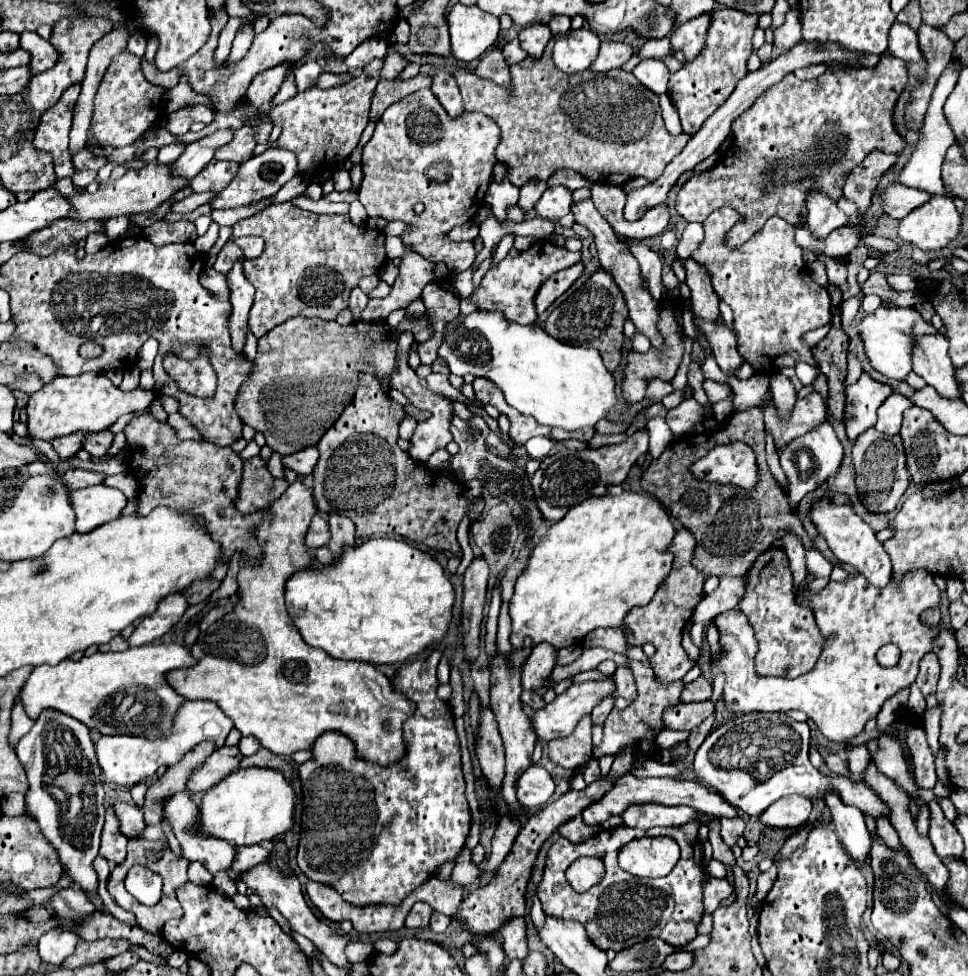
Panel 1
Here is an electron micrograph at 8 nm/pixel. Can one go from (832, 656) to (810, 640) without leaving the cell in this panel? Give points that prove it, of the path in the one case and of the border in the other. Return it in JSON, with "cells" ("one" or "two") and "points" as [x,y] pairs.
{"cells":"two","points":[[770,677],[800,677],[815,667],[821,653],[824,651],[825,638],[817,625],[813,611],[810,608],[801,607],[796,602],[796,594]]}

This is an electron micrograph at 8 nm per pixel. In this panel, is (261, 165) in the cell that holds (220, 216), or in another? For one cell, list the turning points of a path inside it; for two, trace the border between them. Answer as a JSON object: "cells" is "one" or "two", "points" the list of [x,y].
{"cells":"two","points":[[213,210],[242,207],[245,205],[253,204],[257,201],[266,200]]}

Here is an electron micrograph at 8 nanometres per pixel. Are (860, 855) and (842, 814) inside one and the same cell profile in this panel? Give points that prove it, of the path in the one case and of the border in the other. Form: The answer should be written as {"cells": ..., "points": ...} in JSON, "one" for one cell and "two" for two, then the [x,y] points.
{"cells":"one","points":[[856,832]]}

